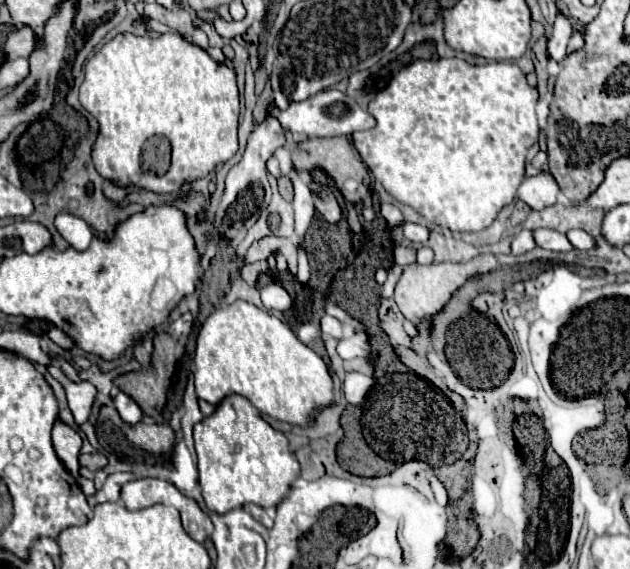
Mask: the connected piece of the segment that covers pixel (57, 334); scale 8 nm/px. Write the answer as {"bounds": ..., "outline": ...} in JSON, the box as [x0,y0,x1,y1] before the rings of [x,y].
{"bounds":[46,326,75,350],"outline":[[[55,326],[51,327],[46,332],[46,335],[65,350],[70,350],[75,346],[74,341],[65,332]]]}

